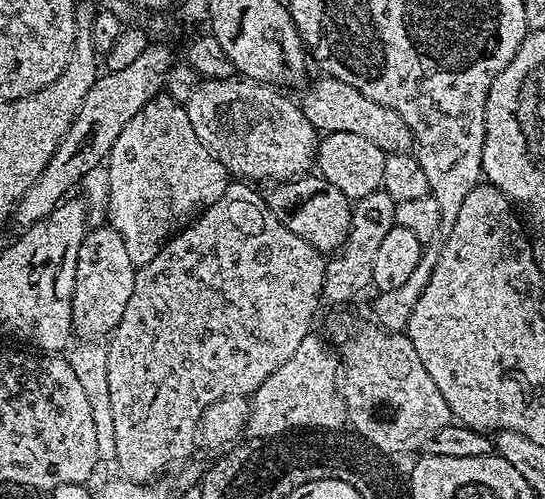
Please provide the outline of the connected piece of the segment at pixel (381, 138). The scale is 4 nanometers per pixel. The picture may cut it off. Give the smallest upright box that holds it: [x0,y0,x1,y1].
[299,75,414,153]

